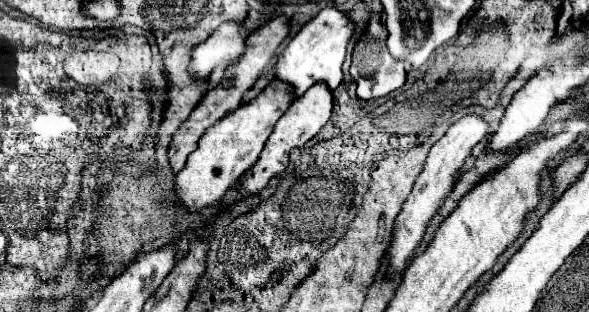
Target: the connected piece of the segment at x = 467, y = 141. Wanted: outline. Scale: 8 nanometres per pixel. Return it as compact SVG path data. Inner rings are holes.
M465 114L463 118L459 118L441 140L435 142L435 146L431 148L427 162L425 162L425 170L419 174L409 198L403 202L403 208L395 220L395 228L393 228L393 240L389 246L389 272L403 272L413 250L421 244L427 222L437 214L437 210L443 206L445 198L451 194L453 190L453 180L455 176L465 168L473 148L485 140L487 136L487 122L485 118L477 116L477 114Z

